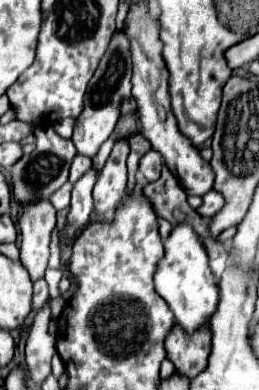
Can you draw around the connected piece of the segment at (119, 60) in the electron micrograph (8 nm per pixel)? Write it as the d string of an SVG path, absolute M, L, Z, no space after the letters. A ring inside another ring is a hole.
M122 28L122 30L116 30L112 34L108 50L104 52L92 80L88 82L88 90L86 90L86 96L84 96L84 108L82 108L80 116L76 118L74 136L72 136L72 142L74 142L74 146L80 154L84 154L88 158L94 158L98 148L102 146L102 142L108 140L108 136L112 134L112 130L114 130L114 126L120 118L122 102L132 98L130 78L132 78L130 40L128 40L128 34L126 34L126 28Z

